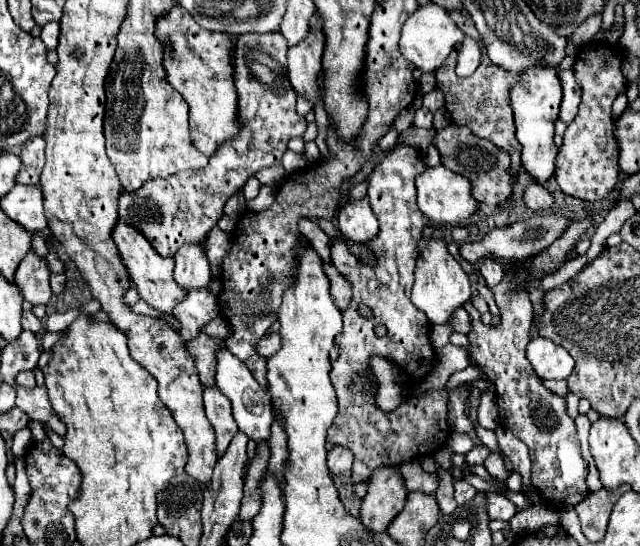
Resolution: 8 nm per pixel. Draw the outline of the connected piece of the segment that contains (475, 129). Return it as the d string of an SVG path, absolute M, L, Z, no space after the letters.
M482 47L482 63L476 69L476 73L468 79L462 79L454 73L456 67L456 57L458 53L452 51L448 55L448 59L444 61L444 65L436 71L436 87L444 93L446 99L446 109L452 117L454 125L466 125L476 137L486 139L490 143L494 143L496 147L504 149L510 153L510 173L516 179L518 169L520 169L520 143L516 141L516 129L514 129L514 117L512 117L512 107L508 105L508 89L512 87L512 83L516 83L520 77L518 73L500 69L498 65L492 65L492 61L488 61L488 55Z

